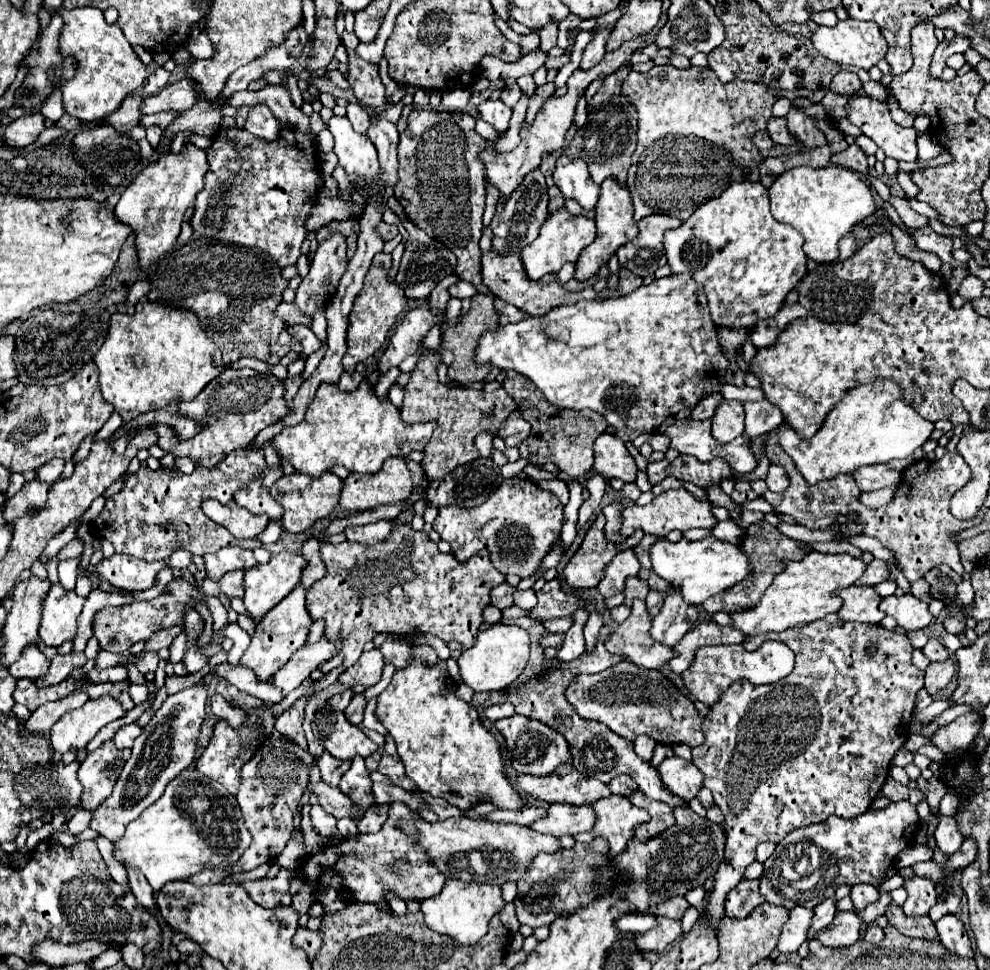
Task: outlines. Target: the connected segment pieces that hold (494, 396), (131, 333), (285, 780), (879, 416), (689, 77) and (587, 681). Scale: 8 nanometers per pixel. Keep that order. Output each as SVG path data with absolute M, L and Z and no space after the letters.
M426 355L424 359L418 361L406 385L406 397L402 405L404 423L428 423L428 421L436 423L436 431L430 443L424 447L424 461L422 461L424 475L430 481L442 479L446 473L454 471L456 467L478 459L480 451L476 449L474 439L484 431L498 435L504 421L510 417L512 411L516 411L516 403L504 391L504 387L486 393L484 389L444 385L436 377L436 365L438 365L436 355Z
M146 301L142 305L142 311L134 315L114 313L110 317L110 329L104 347L100 347L98 353L94 355L94 363L100 373L98 383L100 383L102 399L114 405L116 413L122 417L124 423L136 419L146 411L162 409L176 399L192 401L214 377L218 377L226 369L220 349L214 343L210 343L210 339L204 335L204 331L196 323L196 317L190 311L170 309L150 301Z
M270 735L262 741L262 745L256 749L250 761L242 765L240 777L240 791L236 795L246 829L252 833L252 845L246 849L246 853L238 859L236 865L226 869L206 869L196 873L190 881L196 885L210 885L210 883L222 883L226 877L240 873L240 871L252 871L262 863L268 863L276 859L282 849L286 847L292 831L294 831L294 811L306 793L306 785L310 783L310 767L316 761L316 757L308 751L298 747L292 739Z
M876 381L874 385L858 385L858 387L854 387L852 393L848 393L830 411L828 419L824 421L824 427L814 437L800 439L794 429L784 427L780 431L780 445L792 457L796 469L802 473L806 483L816 485L818 481L824 481L824 479L830 481L830 479L838 477L840 473L854 475L858 471L858 467L878 465L878 463L886 463L890 459L906 459L918 447L922 447L926 443L932 429L934 429L934 423L922 419L912 407L902 403L902 391L900 391L900 387L896 387L896 383L892 383L892 381Z
M654 65L650 71L646 73L630 73L624 83L622 83L622 97L626 97L632 107L636 109L638 113L638 147L632 155L632 167L630 167L630 173L628 173L628 191L630 191L630 197L632 197L632 203L634 203L634 221L640 221L642 217L646 215L670 215L670 217L676 217L680 221L686 221L700 205L704 205L706 201L710 201L712 197L718 197L730 183L734 181L758 181L758 163L760 159L764 157L778 157L778 155L784 155L784 153L792 153L794 149L792 147L784 147L784 145L778 145L770 139L770 135L766 133L766 125L768 121L772 119L772 105L776 101L776 97L772 93L768 93L768 89L760 83L754 83L754 81L730 81L730 83L722 83L720 79L716 79L716 75L712 75L712 71L708 67L688 67L688 69L676 69L672 65Z
M622 661L596 675L578 675L566 689L566 695L580 717L600 721L628 741L634 741L638 735L648 735L660 745L686 743L696 747L704 741L704 719L694 703L658 669L632 667L632 663Z

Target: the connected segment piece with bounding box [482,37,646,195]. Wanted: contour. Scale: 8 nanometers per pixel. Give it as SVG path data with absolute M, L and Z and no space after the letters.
M646 37L630 39L628 43L624 43L622 47L618 47L616 51L606 53L604 59L602 59L596 67L592 67L592 69L588 69L588 71L576 69L576 71L570 75L570 79L568 79L568 91L566 91L566 95L564 95L564 97L550 97L550 99L540 107L540 111L538 111L534 123L532 123L532 125L526 125L526 123L522 125L522 129L520 129L522 143L520 143L514 151L496 155L494 149L492 149L492 143L490 143L488 149L482 151L482 161L484 161L484 165L486 165L486 179L488 179L490 183L494 183L494 185L500 189L502 195L510 195L510 193L514 191L516 183L520 183L520 179L522 179L530 169L534 169L534 167L540 165L542 153L560 151L560 149L564 147L564 137L566 137L566 133L568 133L568 129L570 129L570 125L572 125L572 117L574 117L574 109L576 109L578 97L586 91L586 87L588 87L598 75L610 75L610 73L614 73L620 65L624 65L624 63L628 61L628 57L632 55L632 51L638 49L638 47L644 43L644 39L646 39Z

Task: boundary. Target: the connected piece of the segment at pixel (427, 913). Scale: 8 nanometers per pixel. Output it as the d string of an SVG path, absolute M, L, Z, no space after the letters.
M452 879L452 881L444 883L444 889L440 895L436 895L432 899L424 899L420 905L422 905L422 913L424 913L424 923L428 925L428 929L432 929L440 935L448 935L454 941L458 941L460 945L474 945L486 935L488 921L502 909L504 899L502 899L500 887L496 887L496 885L460 883L460 881Z

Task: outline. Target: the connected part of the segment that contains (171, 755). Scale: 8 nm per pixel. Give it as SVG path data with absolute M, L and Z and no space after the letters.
M200 681L188 689L170 695L162 703L162 707L154 713L150 723L144 727L142 735L134 741L132 755L126 761L112 795L98 805L96 813L92 813L90 829L98 831L110 841L118 839L120 835L124 835L126 825L164 793L168 781L174 779L180 771L184 771L194 761L194 749L196 749L200 725L204 721L206 699L208 699L208 687L204 681Z

